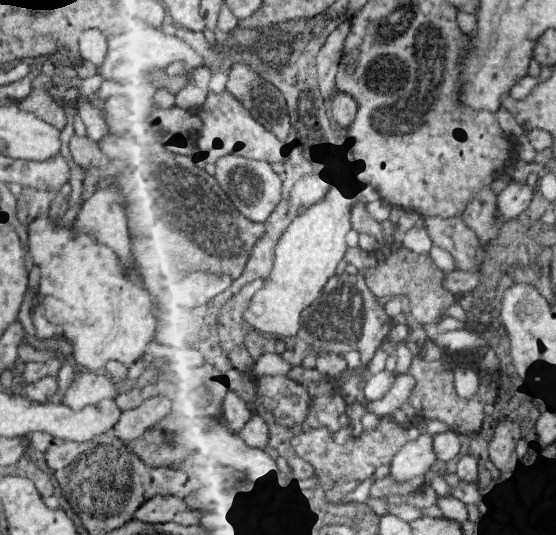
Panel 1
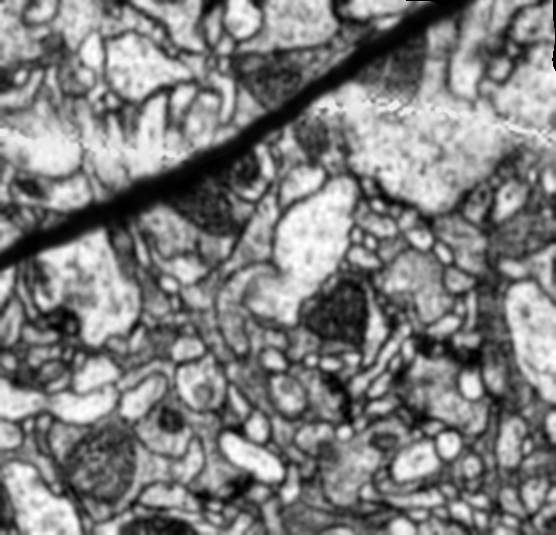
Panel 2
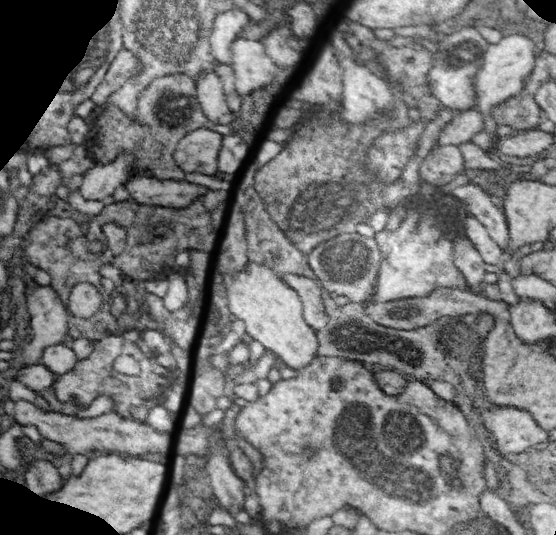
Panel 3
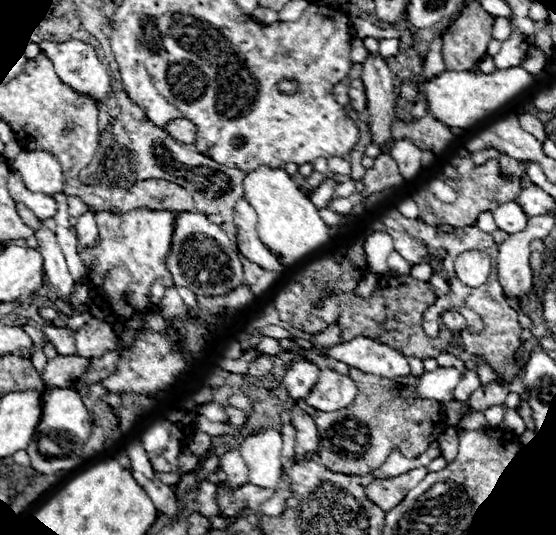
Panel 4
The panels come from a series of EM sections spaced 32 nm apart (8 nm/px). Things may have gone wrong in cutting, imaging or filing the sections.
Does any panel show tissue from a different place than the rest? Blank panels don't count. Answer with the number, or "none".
none

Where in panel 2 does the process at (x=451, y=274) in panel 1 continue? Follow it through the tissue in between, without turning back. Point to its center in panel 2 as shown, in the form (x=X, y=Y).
(x=457, y=282)

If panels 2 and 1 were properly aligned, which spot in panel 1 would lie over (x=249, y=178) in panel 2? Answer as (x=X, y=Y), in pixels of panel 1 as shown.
(x=256, y=198)

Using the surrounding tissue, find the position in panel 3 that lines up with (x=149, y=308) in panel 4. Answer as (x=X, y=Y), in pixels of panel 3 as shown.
(x=396, y=208)

